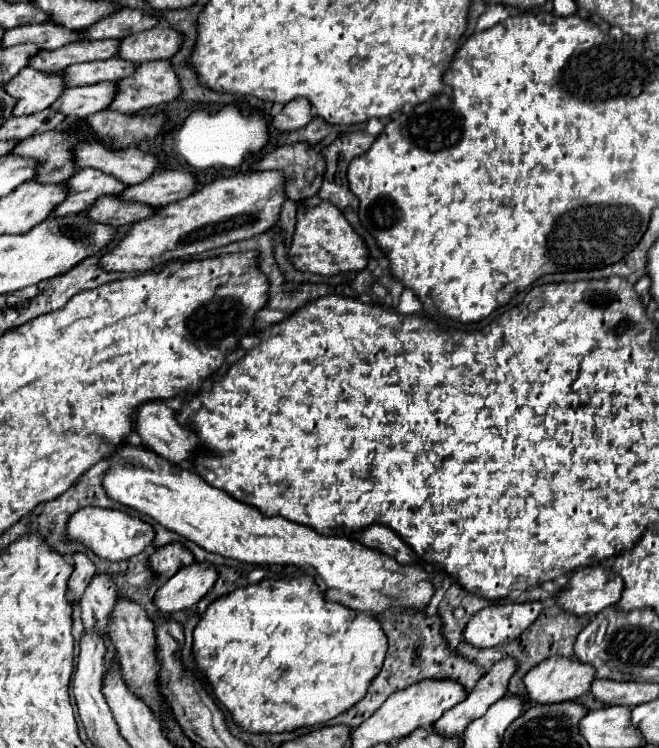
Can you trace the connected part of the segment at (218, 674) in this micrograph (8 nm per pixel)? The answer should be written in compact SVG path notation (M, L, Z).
M298 576L292 580L262 580L258 584L242 586L212 602L194 630L194 658L198 668L206 674L206 682L212 686L214 696L228 708L234 722L248 732L288 732L304 726L324 724L336 718L338 714L346 712L348 708L352 708L356 702L364 698L368 684L376 678L376 674L382 668L386 648L388 648L388 638L384 636L384 630L380 628L380 622L374 614L352 612L352 608L344 608L344 604L332 604L330 600L324 600L324 594L316 588L310 576Z

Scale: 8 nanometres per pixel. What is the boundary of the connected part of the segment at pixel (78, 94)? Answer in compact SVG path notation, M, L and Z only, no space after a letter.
M100 82L92 86L68 88L52 108L70 116L70 118L86 118L94 112L106 110L112 104L112 96L116 96L116 82Z

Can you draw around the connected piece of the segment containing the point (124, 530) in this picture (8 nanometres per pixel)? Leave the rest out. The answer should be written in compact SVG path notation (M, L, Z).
M88 506L88 508L82 508L76 514L72 514L72 518L68 522L68 538L84 542L100 558L126 560L130 556L136 556L136 554L144 552L148 546L152 546L154 528L148 522L144 522L140 518L134 518L134 516L130 516L122 510L108 510L108 508Z

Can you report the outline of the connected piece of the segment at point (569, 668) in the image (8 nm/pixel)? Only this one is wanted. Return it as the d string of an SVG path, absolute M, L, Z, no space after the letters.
M550 656L524 676L526 696L536 704L576 700L588 692L594 672L590 664L580 664L576 658Z

